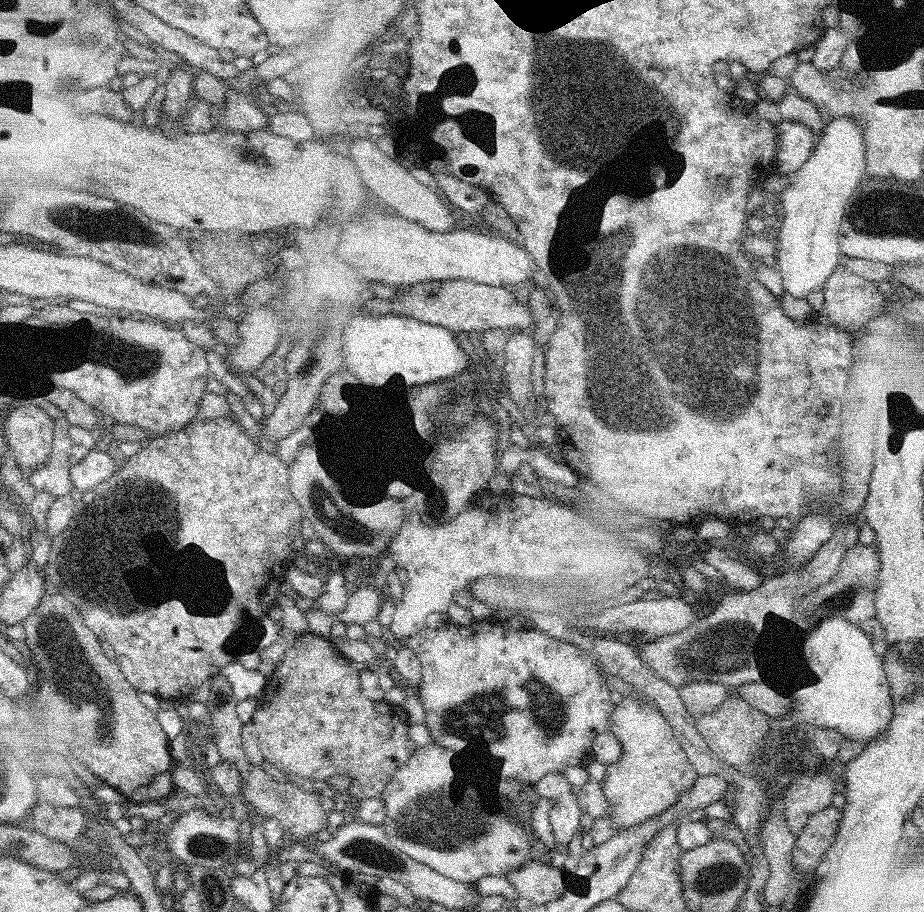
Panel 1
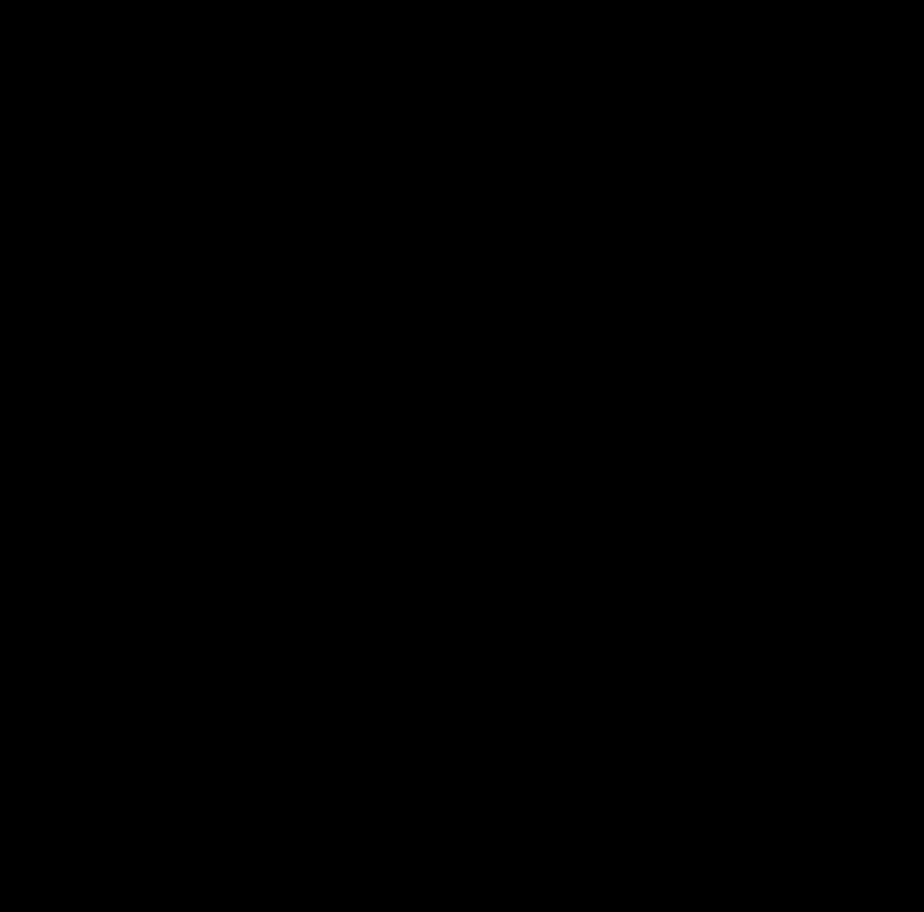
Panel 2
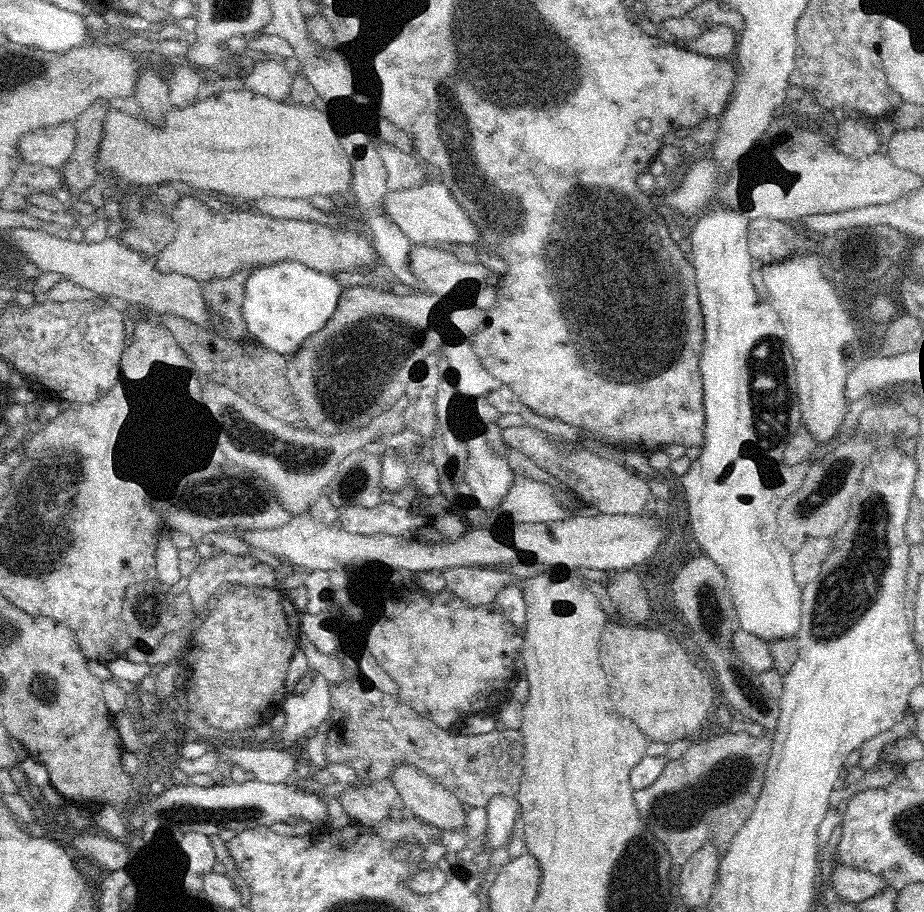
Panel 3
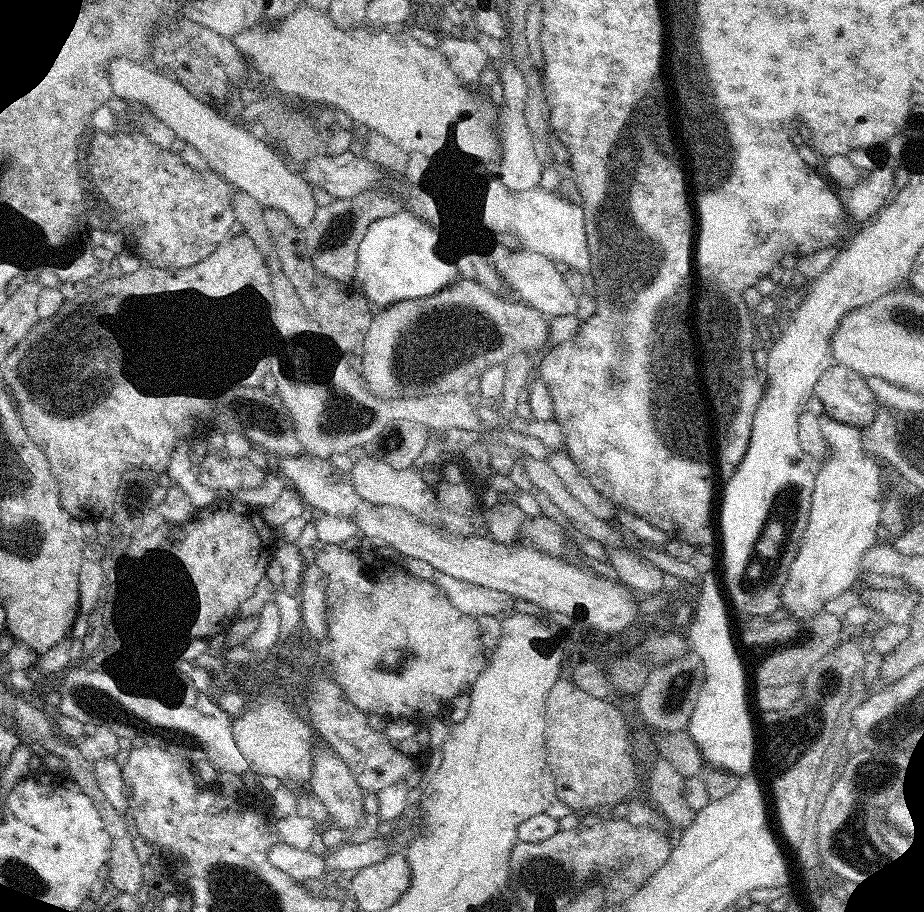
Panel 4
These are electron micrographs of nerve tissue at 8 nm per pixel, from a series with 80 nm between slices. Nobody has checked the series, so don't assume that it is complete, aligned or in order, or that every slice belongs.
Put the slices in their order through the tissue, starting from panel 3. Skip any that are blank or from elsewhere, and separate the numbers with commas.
3, 4, 1

